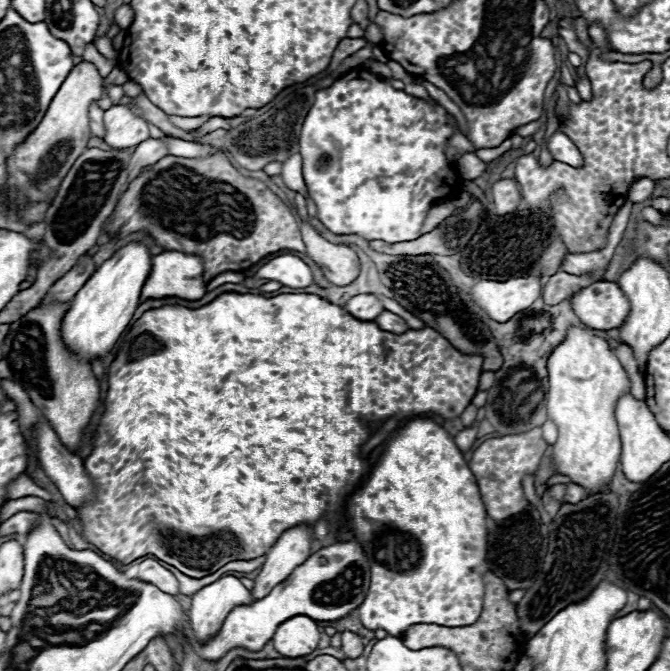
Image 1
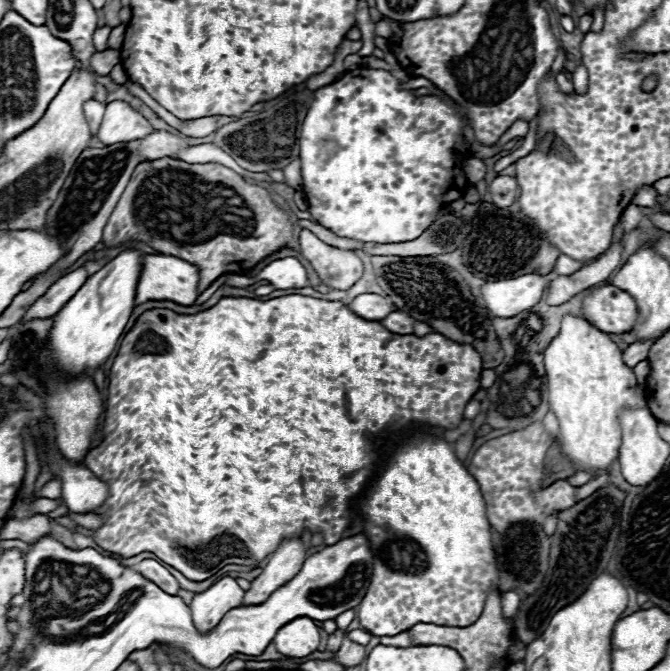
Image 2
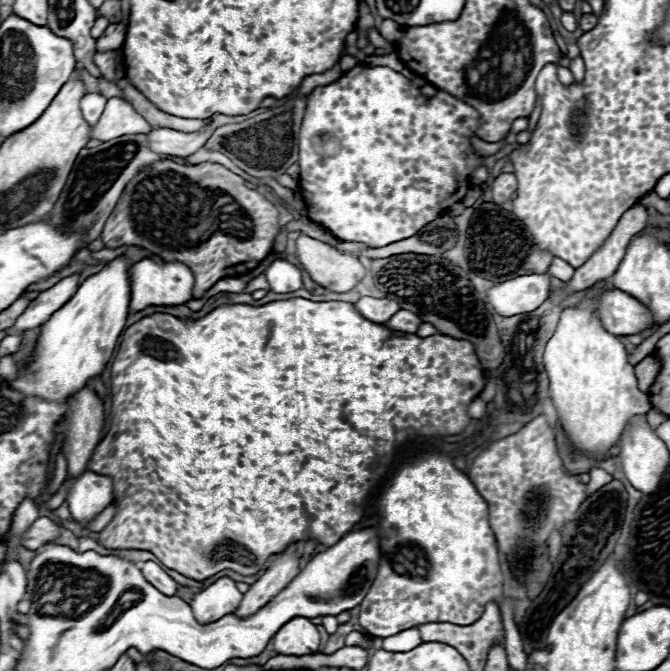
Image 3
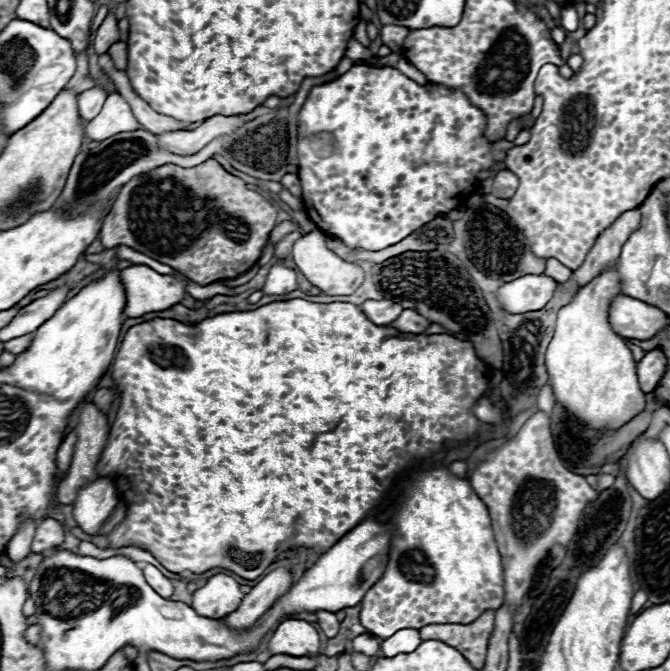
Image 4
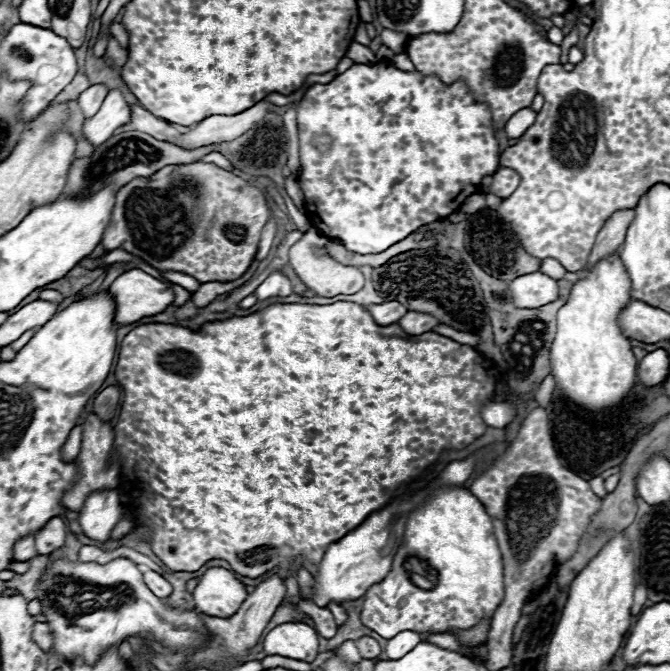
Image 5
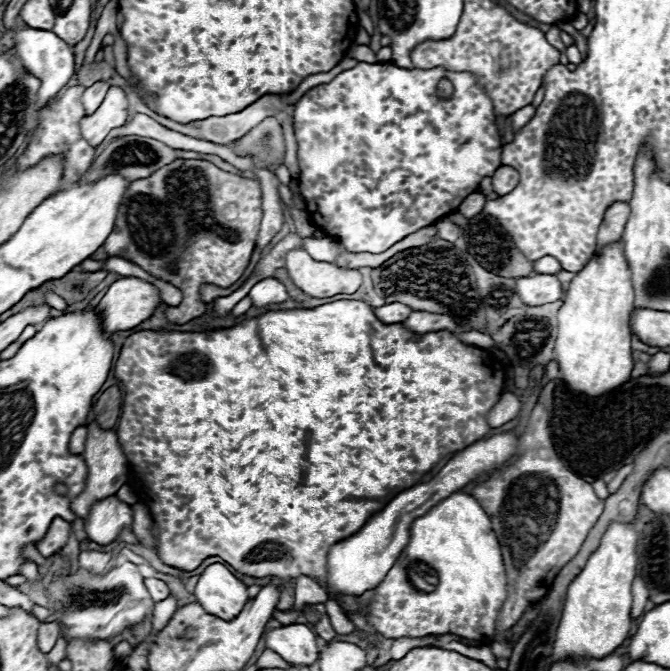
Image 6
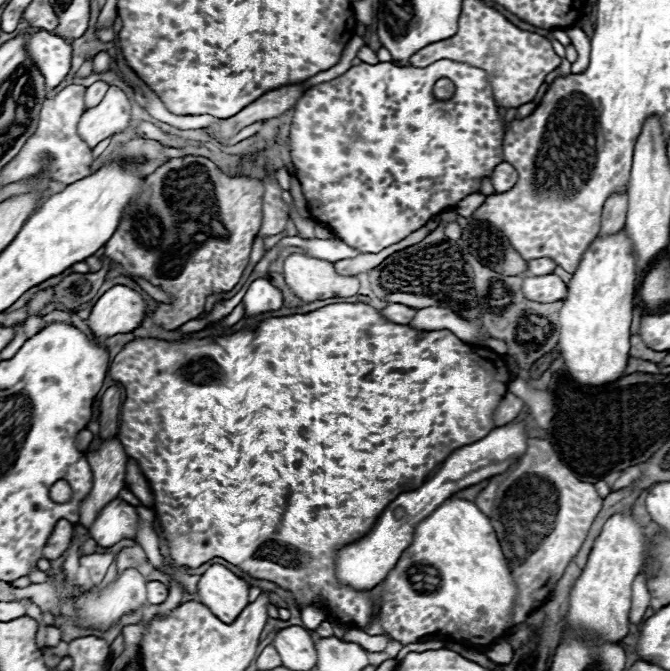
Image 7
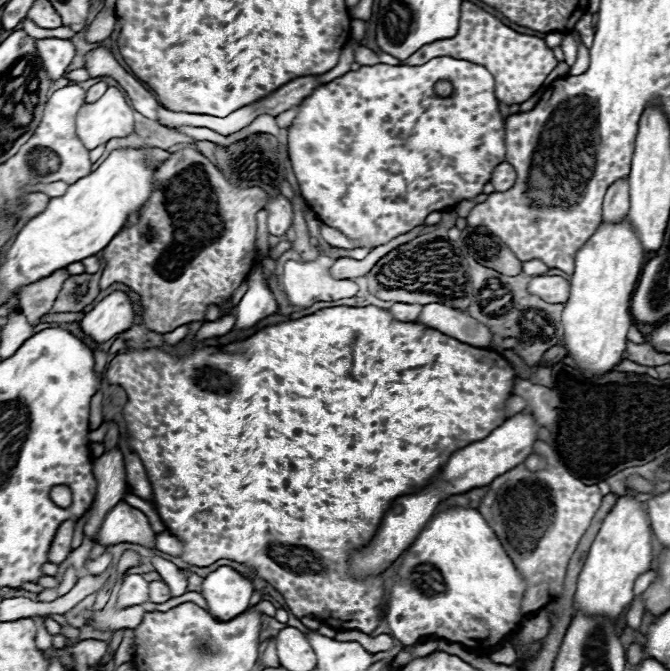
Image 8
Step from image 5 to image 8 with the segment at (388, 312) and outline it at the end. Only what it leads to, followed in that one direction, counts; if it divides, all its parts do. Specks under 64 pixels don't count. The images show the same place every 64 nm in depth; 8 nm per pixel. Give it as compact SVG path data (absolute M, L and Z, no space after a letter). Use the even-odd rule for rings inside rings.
M398 302L390 308L390 312L400 322L416 322L418 314L422 312L422 306L420 304L402 304L402 302Z

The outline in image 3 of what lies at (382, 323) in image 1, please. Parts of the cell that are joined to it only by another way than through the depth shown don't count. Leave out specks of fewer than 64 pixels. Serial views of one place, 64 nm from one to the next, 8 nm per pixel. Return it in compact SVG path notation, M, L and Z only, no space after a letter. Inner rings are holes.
M400 310L398 314L394 314L384 326L390 330L398 330L398 332L408 332L408 334L416 334L418 328L422 324L422 318L412 314L410 310Z

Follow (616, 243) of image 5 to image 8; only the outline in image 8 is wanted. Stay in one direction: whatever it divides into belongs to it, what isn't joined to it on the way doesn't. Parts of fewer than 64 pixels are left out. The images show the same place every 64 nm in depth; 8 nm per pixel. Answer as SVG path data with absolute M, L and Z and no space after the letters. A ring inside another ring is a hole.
M628 176L614 182L604 198L604 222L620 222L630 208L630 192L628 192Z

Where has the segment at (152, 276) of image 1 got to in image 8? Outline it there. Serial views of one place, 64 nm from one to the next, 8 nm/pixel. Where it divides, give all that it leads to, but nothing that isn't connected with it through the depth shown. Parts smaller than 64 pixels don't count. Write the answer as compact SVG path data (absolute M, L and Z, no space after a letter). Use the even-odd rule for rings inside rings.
M114 292L106 296L92 312L88 312L80 322L80 334L92 338L96 344L104 344L116 334L128 330L134 320L134 304L124 292Z

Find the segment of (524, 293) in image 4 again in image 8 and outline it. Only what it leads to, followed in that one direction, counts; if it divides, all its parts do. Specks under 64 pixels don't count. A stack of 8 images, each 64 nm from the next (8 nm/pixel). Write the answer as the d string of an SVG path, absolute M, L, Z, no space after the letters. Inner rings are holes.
M536 276L528 284L528 292L550 304L564 304L570 296L570 282L562 276Z

